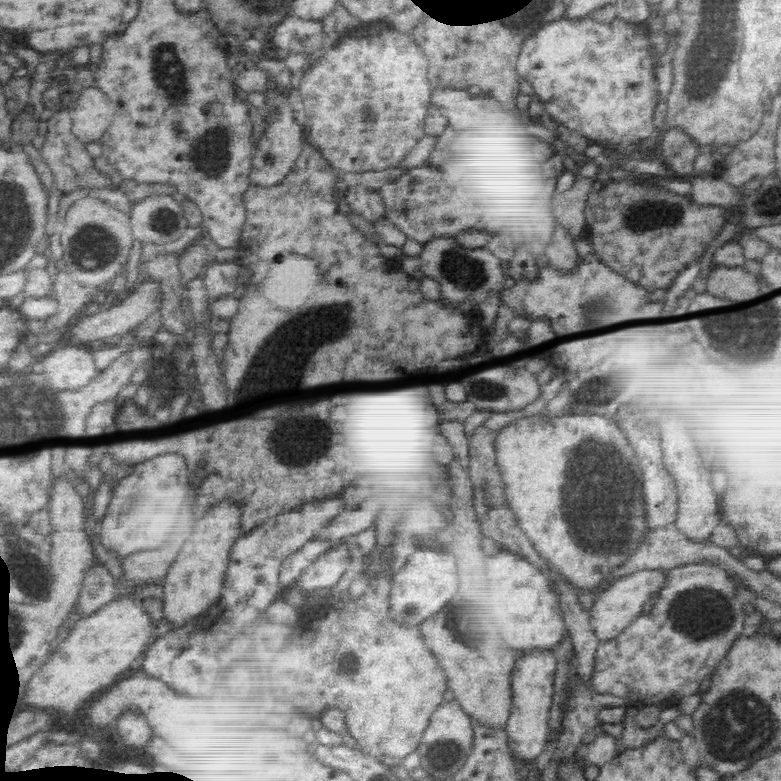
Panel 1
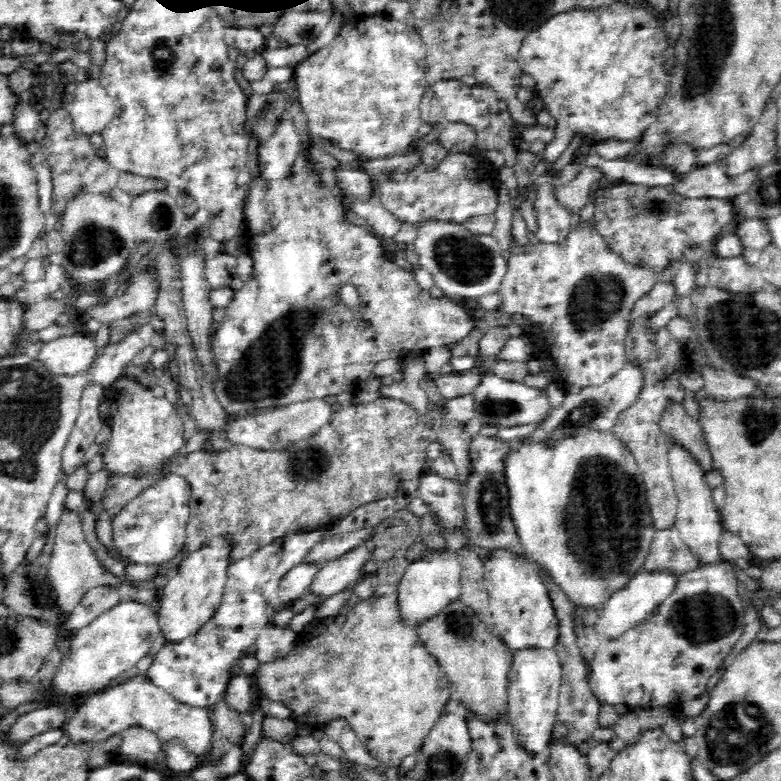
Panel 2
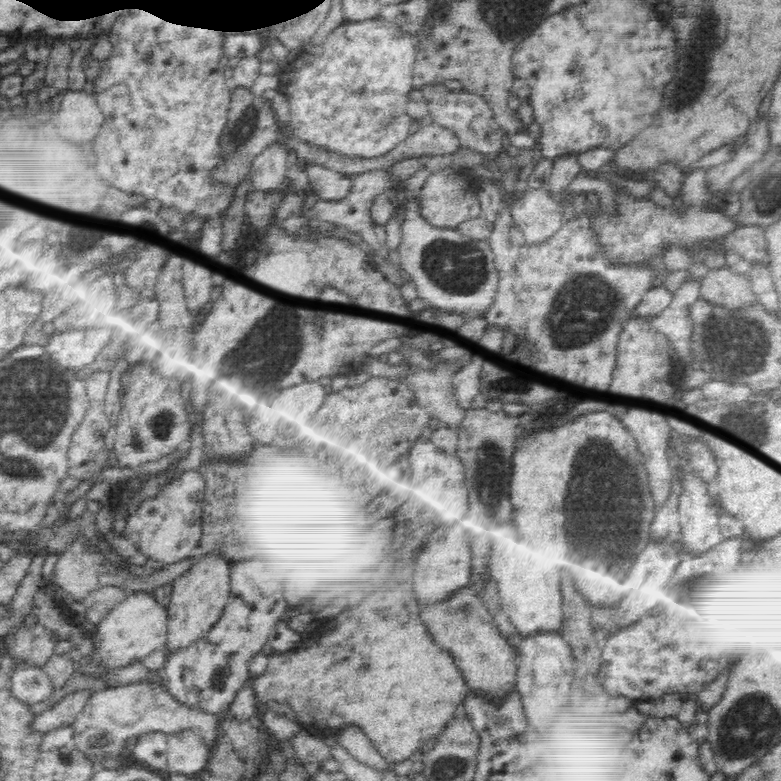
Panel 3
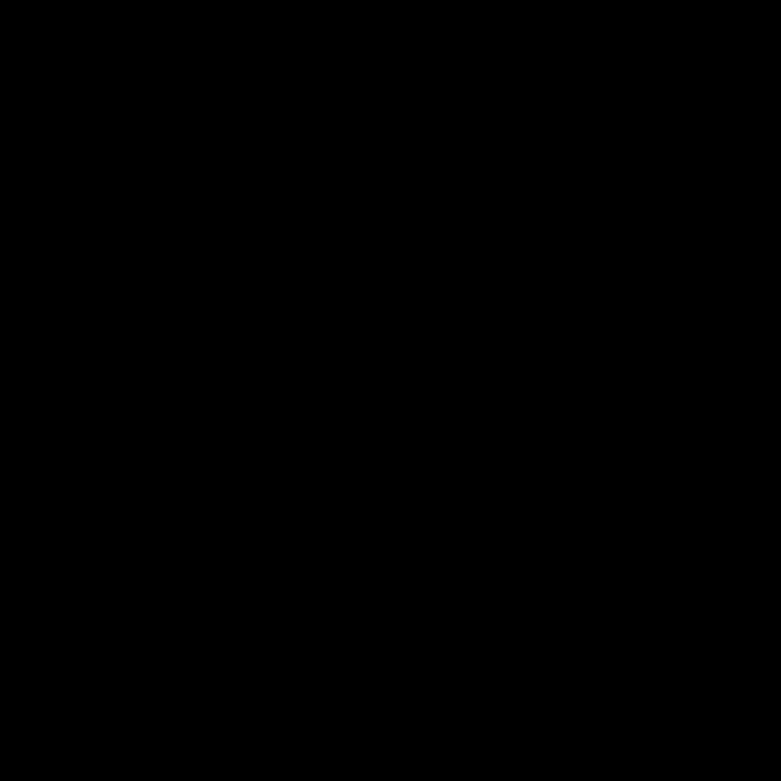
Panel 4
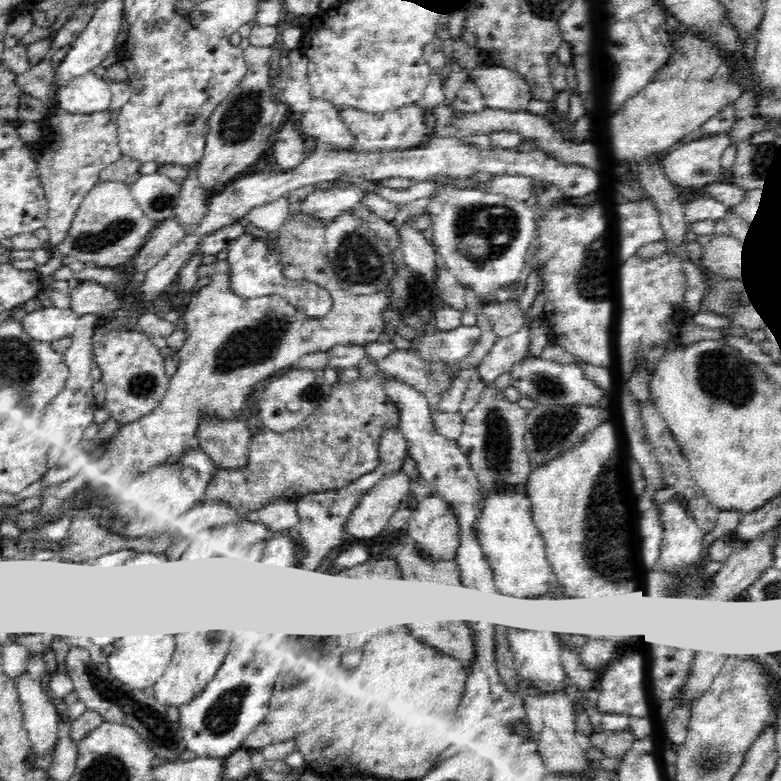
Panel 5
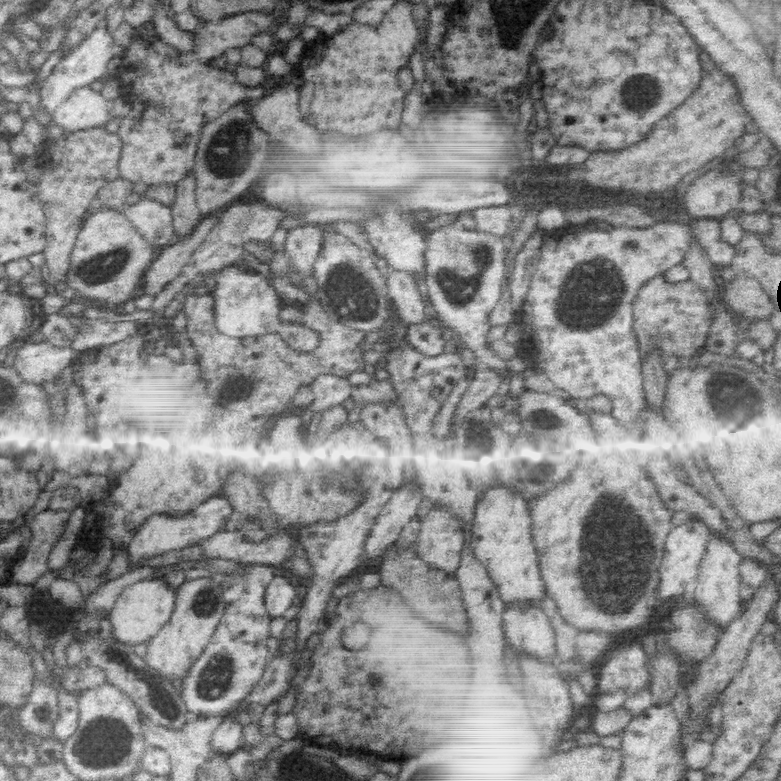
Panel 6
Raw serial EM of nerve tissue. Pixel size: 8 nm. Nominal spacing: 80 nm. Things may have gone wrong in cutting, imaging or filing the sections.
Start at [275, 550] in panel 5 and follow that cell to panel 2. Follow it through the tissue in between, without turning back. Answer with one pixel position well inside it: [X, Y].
[294, 585]

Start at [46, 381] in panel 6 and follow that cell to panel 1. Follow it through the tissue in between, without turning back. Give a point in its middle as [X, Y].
[67, 369]

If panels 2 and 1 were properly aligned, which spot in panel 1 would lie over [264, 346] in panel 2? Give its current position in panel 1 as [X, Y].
[268, 363]

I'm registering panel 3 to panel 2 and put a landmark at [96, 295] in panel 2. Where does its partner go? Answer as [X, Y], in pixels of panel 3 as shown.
[94, 276]

